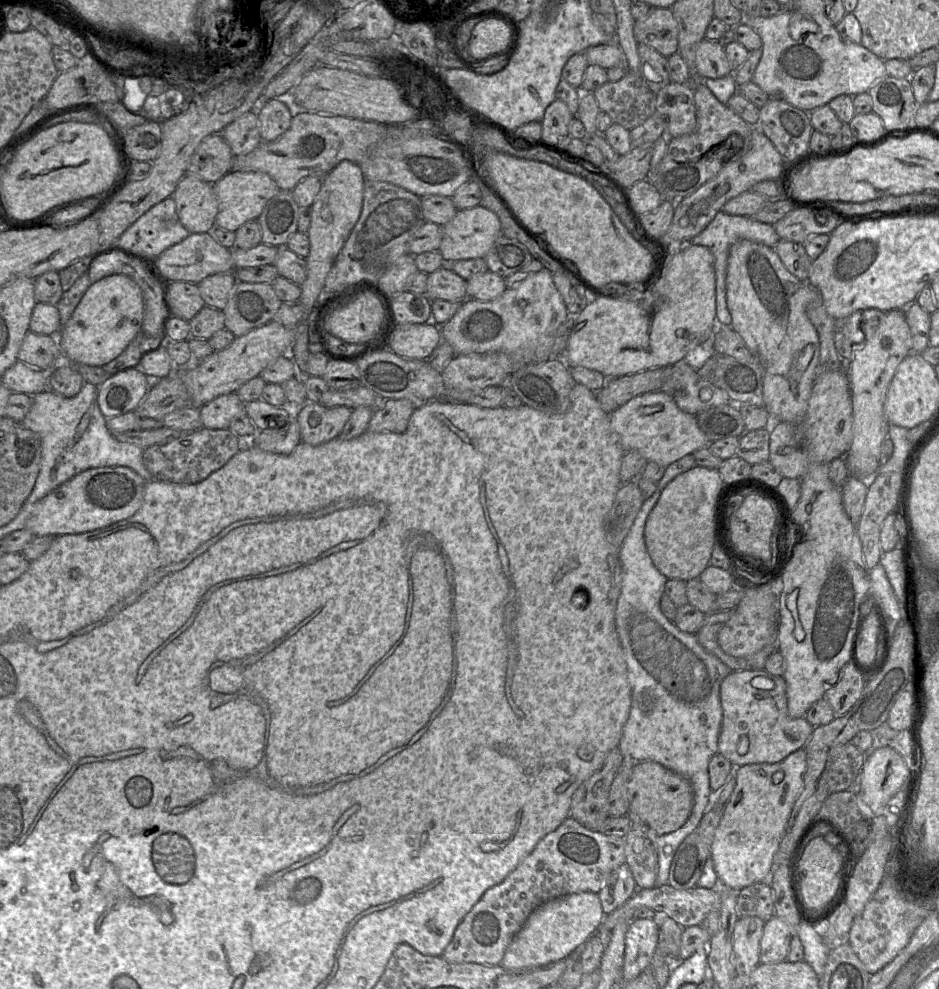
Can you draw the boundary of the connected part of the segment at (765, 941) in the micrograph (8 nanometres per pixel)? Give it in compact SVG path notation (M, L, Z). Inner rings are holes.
M774 915L764 926L760 941L760 963L775 964L787 960L791 939L787 923Z

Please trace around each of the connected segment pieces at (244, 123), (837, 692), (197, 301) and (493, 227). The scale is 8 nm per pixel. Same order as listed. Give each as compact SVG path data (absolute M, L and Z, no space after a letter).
M257 110L247 112L227 125L220 133L234 156L246 155L261 142Z
M849 661L839 672L838 682L828 689L823 699L831 706L834 719L846 714L859 699L865 685L862 675Z
M174 281L164 292L167 308L173 318L190 321L204 306L197 284Z
M482 206L458 210L456 215L441 226L439 252L446 263L458 260L484 258L501 236L500 220L495 213Z

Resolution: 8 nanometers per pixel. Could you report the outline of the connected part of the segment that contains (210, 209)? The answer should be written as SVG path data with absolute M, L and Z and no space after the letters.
M185 174L170 197L175 201L180 223L190 234L212 232L218 213L218 199L212 184L201 180L195 175Z

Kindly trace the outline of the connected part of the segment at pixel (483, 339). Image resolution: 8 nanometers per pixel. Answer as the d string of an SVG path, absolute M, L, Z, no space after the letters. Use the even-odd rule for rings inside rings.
M544 268L529 276L517 287L507 288L493 300L480 301L467 298L454 316L441 326L441 332L442 339L452 347L455 356L471 353L512 353L526 347L535 347L539 340L546 337L555 337L566 320L567 308L562 296L555 287L553 274Z

